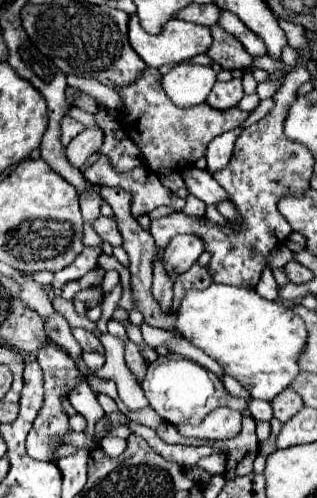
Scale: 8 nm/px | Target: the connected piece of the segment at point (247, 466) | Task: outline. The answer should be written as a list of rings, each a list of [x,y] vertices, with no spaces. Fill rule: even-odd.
[[[244,418],[242,432],[232,440],[214,442],[214,446],[230,450],[230,470],[224,478],[236,478],[252,472],[254,458],[258,454],[258,438],[256,438],[256,422],[252,418]]]

